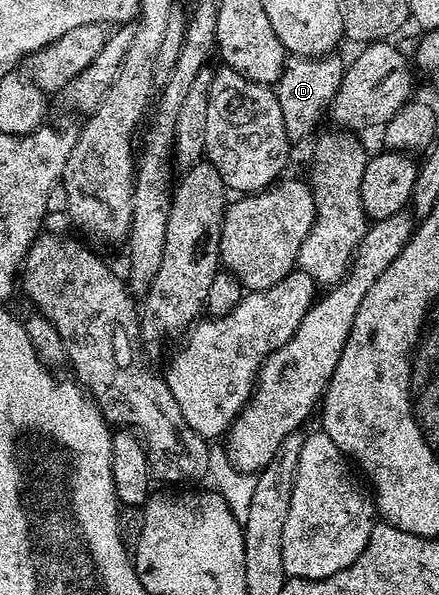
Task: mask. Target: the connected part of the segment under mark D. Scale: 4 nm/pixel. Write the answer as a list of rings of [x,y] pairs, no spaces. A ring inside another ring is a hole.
[[[332,52],[321,58],[292,57],[283,68],[283,75],[277,83],[277,93],[281,104],[281,116],[285,116],[285,132],[292,143],[299,144],[319,126],[322,118],[328,117],[331,101],[341,88],[345,62]]]

